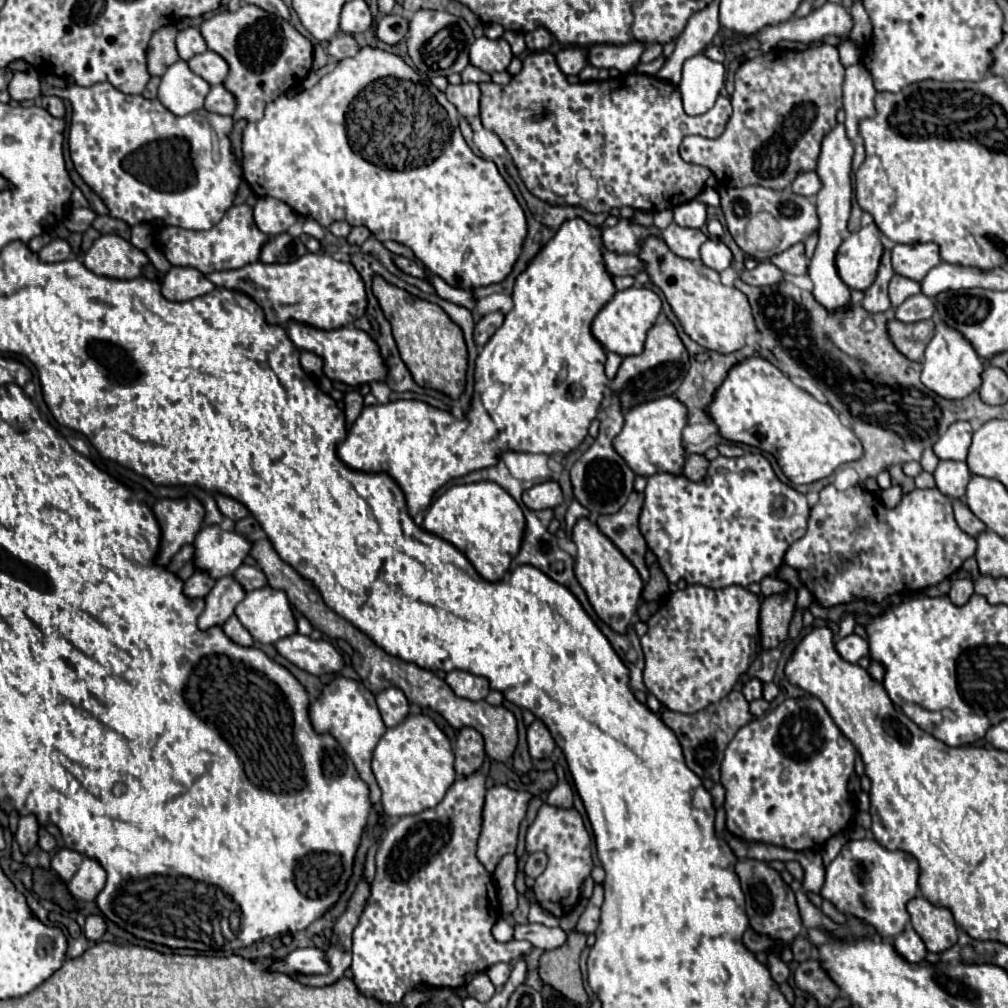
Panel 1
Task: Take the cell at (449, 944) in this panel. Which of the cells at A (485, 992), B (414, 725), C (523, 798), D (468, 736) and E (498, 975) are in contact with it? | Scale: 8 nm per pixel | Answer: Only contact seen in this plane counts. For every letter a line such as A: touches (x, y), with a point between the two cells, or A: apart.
A: touches (474, 976)
B: touches (429, 807)
C: touches (479, 833)
D: touches (474, 772)
E: touches (498, 962)

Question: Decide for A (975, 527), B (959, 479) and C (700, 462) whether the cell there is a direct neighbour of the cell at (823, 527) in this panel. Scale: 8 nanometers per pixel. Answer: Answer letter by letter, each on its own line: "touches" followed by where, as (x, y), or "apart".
A: touches (957, 523)
B: touches (943, 493)
C: apart

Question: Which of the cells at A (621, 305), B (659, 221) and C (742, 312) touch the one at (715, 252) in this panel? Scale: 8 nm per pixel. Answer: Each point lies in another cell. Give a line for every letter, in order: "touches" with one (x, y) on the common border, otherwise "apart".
A: apart
B: apart
C: touches (710, 267)

